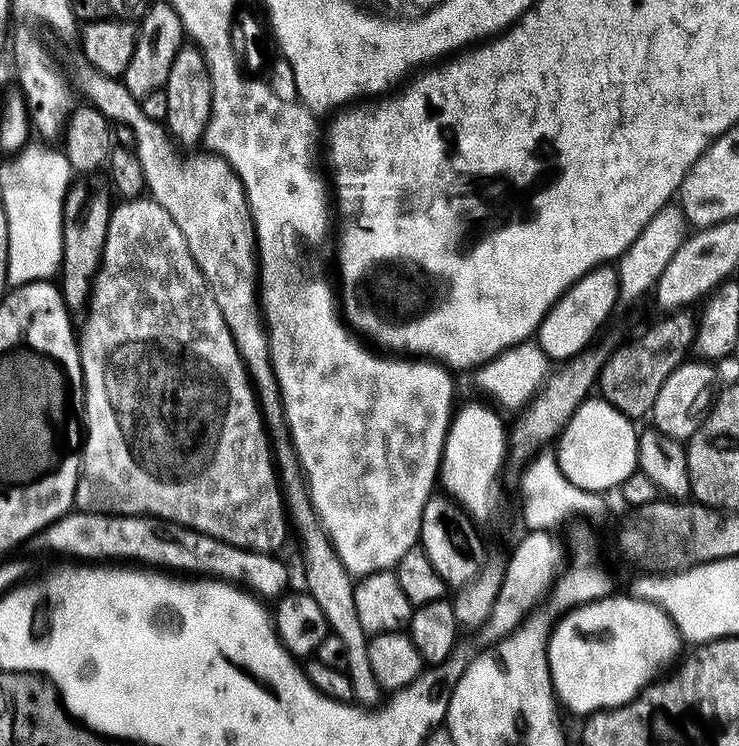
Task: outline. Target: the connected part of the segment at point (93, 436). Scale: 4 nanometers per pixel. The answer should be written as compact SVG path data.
M151 197L127 199L113 207L101 252L100 268L93 278L92 293L84 317L84 325L78 328L78 343L84 379L85 434L84 447L80 453L75 507L81 512L109 512L115 516L160 516L202 534L210 534L210 538L230 542L230 546L255 552L279 553L284 539L290 536L290 521L284 507L278 470L274 465L274 452L266 439L266 426L244 359L238 354L234 338L222 318L222 310L218 310L218 302L214 302L204 275L198 270L194 258L190 258L182 230L178 230L170 213Z

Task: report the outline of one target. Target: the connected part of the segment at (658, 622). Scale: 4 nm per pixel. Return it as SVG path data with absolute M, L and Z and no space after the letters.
M609 594L602 600L581 604L579 608L563 613L555 621L548 637L548 669L552 675L552 690L557 701L563 707L565 704L570 711L577 712L580 718L598 712L601 708L617 708L619 704L629 704L643 688L648 687L665 671L663 668L676 655L681 655L680 629L659 605L648 600L636 600L627 594L616 595Z

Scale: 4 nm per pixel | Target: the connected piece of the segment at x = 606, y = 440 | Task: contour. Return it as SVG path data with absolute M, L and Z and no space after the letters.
M589 397L560 433L555 447L556 461L566 478L587 492L605 493L622 482L622 496L631 507L640 507L657 499L656 488L648 478L637 470L637 438L639 431L628 416L603 398Z

